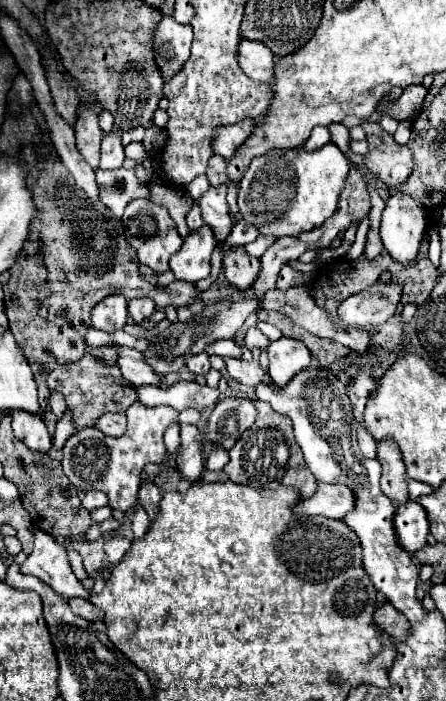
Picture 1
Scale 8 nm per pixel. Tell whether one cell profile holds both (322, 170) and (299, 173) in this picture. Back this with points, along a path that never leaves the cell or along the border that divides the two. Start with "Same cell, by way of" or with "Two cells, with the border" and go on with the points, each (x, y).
Same cell, by way of (311, 174)

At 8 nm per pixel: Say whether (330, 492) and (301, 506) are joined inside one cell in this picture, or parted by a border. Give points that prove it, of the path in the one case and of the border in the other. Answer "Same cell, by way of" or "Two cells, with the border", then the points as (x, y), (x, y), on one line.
Same cell, by way of (317, 506)

